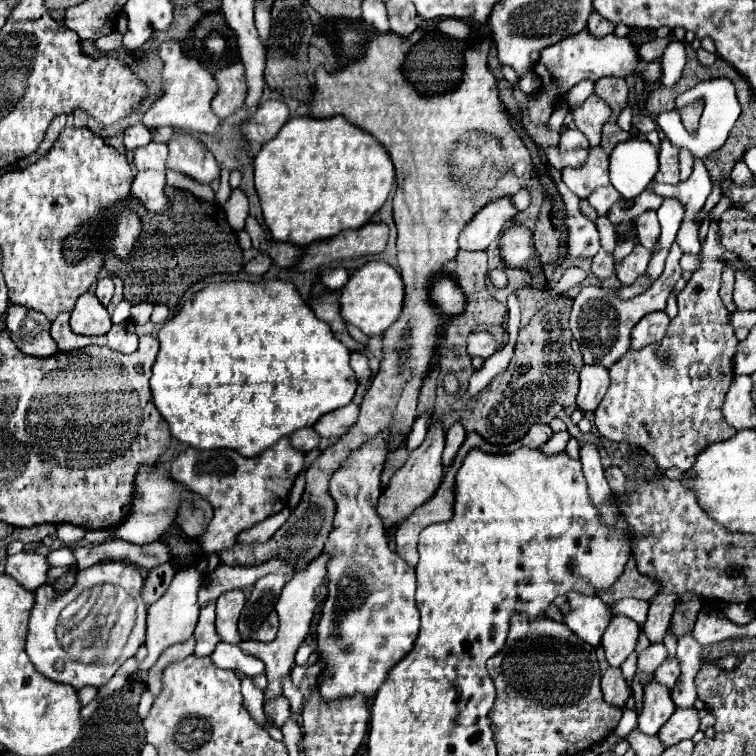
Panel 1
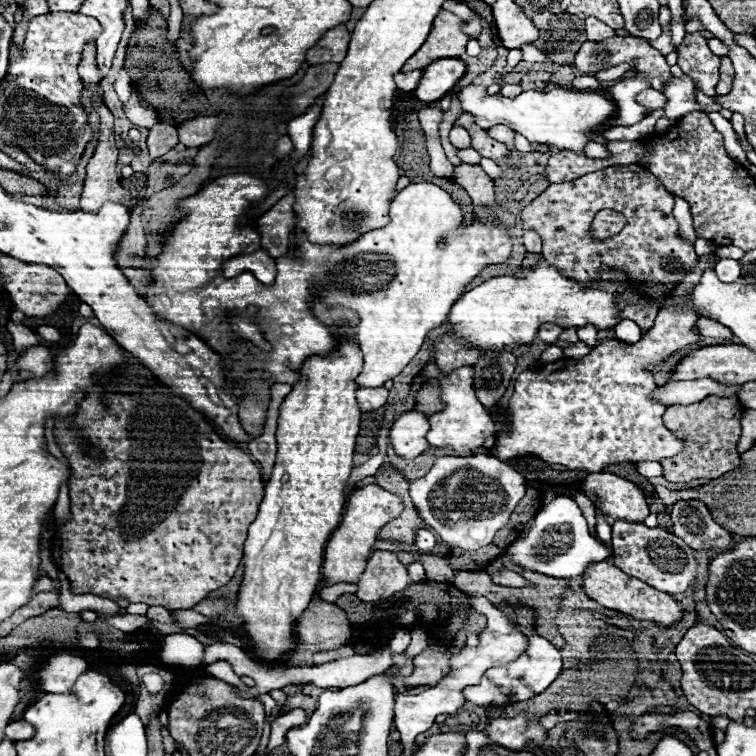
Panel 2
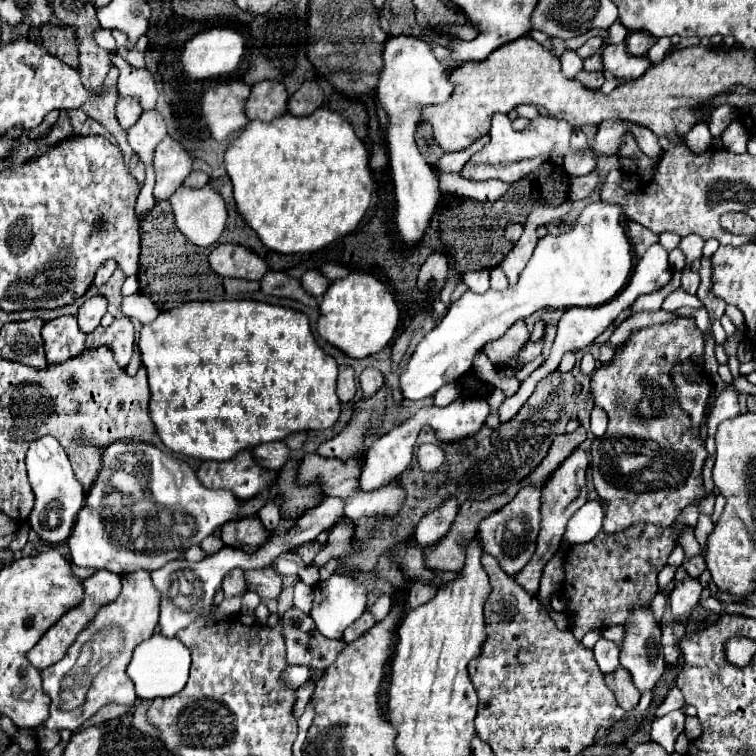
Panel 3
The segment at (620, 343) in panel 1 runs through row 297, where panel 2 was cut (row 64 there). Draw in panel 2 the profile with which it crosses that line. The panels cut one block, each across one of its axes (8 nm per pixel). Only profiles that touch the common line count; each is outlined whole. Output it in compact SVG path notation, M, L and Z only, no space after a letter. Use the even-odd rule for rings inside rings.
M614 36L614 38L608 38L608 40L600 40L600 42L590 42L586 40L582 44L582 48L578 50L576 54L576 68L580 72L598 72L598 70L604 70L604 68L612 68L612 66L618 66L618 64L624 64L624 62L632 62L636 60L636 66L634 70L640 70L648 76L650 84L654 90L662 90L664 84L672 78L670 74L670 66L666 64L666 58L654 50L648 40L638 40L636 36L626 36L626 38L620 38L620 36Z

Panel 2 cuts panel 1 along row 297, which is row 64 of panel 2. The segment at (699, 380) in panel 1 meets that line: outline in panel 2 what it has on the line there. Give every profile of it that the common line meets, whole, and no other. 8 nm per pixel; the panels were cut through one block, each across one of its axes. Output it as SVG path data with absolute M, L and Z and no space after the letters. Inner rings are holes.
M698 32L684 36L678 50L678 66L706 96L716 94L714 88L720 80L720 58L710 52L704 36Z

